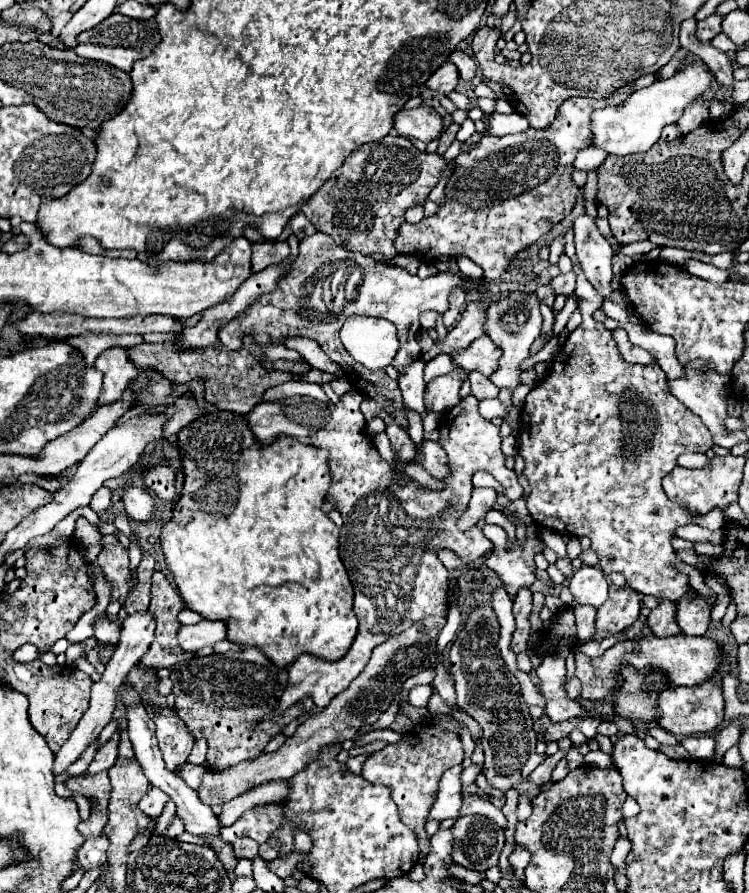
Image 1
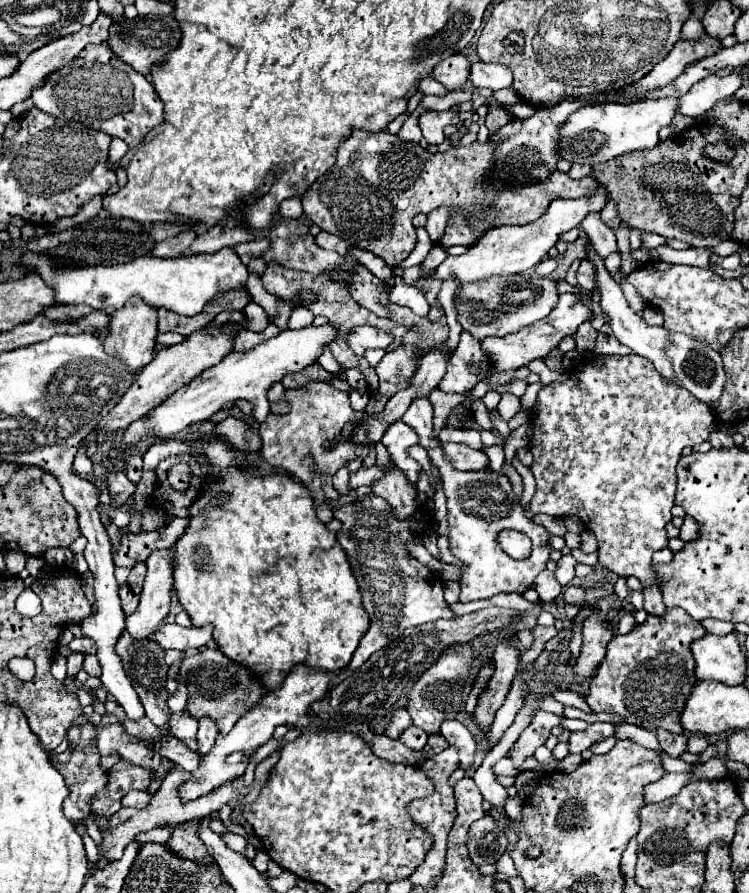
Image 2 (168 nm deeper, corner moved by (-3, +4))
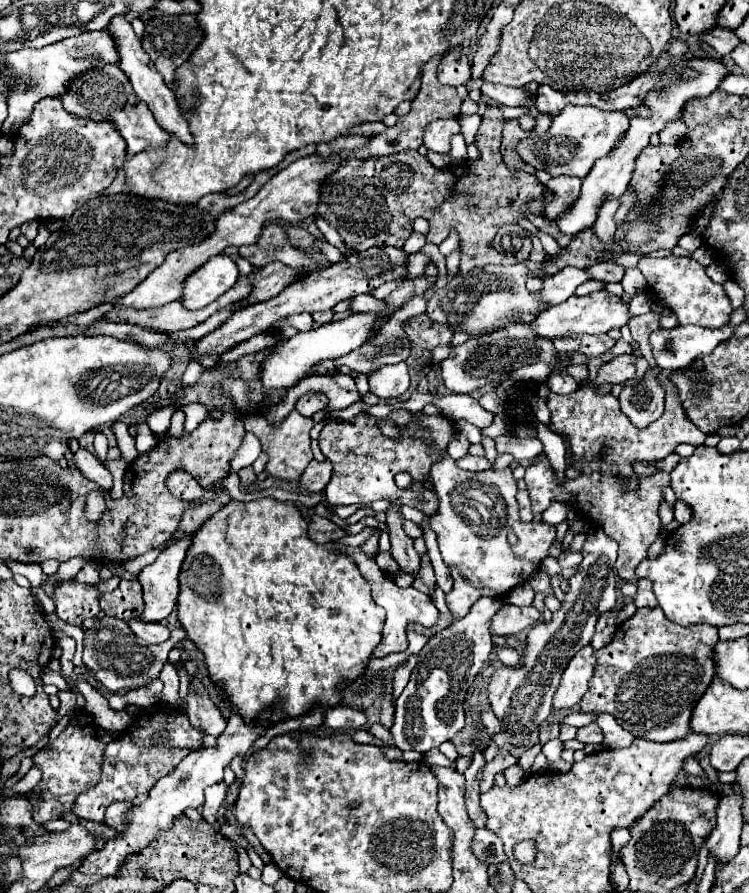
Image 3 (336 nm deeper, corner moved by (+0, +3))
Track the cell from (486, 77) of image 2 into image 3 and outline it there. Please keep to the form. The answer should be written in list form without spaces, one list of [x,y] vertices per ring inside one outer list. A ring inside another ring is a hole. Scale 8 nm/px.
[[[483,83],[481,93],[495,99],[501,105],[509,107],[535,107],[535,95],[531,95],[523,87],[507,87],[507,85],[493,85],[493,83]]]

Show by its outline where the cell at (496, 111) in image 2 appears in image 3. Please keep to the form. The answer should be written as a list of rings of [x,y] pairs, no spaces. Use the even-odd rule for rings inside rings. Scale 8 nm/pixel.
[[[489,105],[483,113],[474,142],[479,149],[479,159],[469,165],[469,173],[461,173],[461,169],[455,169],[455,175],[453,171],[437,171],[417,151],[401,151],[389,157],[365,161],[349,157],[349,161],[343,161],[341,169],[333,173],[323,185],[319,215],[337,227],[343,243],[353,251],[387,245],[403,247],[405,239],[413,231],[413,221],[417,217],[425,217],[430,224],[426,235],[428,243],[439,245],[448,236],[449,229],[455,229],[459,233],[459,273],[469,273],[471,269],[487,264],[512,265],[526,261],[532,244],[524,244],[516,255],[491,249],[491,243],[501,225],[515,223],[519,217],[527,217],[527,213],[541,215],[545,207],[545,201],[541,197],[545,187],[537,181],[537,177],[523,171],[519,171],[519,177],[511,177],[511,171],[505,167],[499,151],[503,125],[505,119],[501,109]],[[457,181],[461,181],[461,191],[457,191]]]

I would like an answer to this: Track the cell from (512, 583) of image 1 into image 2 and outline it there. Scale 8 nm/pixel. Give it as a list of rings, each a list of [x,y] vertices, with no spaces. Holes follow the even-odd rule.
[[[418,396],[408,412],[404,412],[402,420],[416,430],[420,436],[420,444],[428,450],[428,456],[432,462],[440,468],[444,492],[448,498],[448,522],[450,522],[450,552],[466,564],[462,570],[460,580],[460,602],[480,600],[480,598],[492,598],[502,592],[526,592],[534,586],[536,576],[546,568],[548,556],[552,552],[552,546],[548,542],[550,534],[544,526],[538,526],[536,522],[528,520],[522,512],[522,506],[514,500],[512,486],[506,476],[500,476],[496,472],[458,472],[450,466],[448,458],[442,452],[442,446],[432,440],[432,404],[428,398]],[[502,528],[518,530],[526,534],[532,540],[532,554],[526,560],[514,560],[506,552],[500,550],[496,544],[496,534]]]

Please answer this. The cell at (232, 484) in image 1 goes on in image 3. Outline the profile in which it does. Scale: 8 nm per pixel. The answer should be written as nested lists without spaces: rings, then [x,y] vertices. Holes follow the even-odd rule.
[[[257,499],[257,501],[249,501],[249,503],[229,501],[211,519],[207,519],[201,525],[201,529],[195,533],[193,545],[189,547],[187,557],[183,561],[179,581],[181,581],[181,593],[179,593],[179,601],[177,601],[179,621],[183,625],[183,629],[187,631],[187,637],[195,643],[197,651],[201,651],[205,655],[203,661],[207,667],[207,677],[211,679],[211,683],[215,687],[221,689],[221,693],[225,695],[229,705],[247,723],[255,723],[265,709],[271,709],[269,723],[275,725],[287,717],[291,717],[291,719],[303,717],[303,715],[311,713],[315,707],[321,707],[321,709],[339,707],[341,697],[343,697],[341,685],[345,685],[345,681],[355,681],[355,677],[359,677],[365,671],[365,667],[373,655],[373,649],[381,641],[385,611],[373,603],[369,583],[359,573],[357,565],[347,555],[341,555],[333,543],[319,545],[307,537],[307,523],[293,503],[281,503],[275,499]]]

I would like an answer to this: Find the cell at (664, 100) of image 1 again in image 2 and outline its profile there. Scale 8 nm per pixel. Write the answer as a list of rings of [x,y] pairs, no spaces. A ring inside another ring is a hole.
[[[678,96],[656,98],[656,100],[638,100],[630,104],[598,104],[584,106],[576,110],[564,128],[560,130],[560,156],[570,160],[572,164],[598,164],[618,158],[622,154],[654,148],[658,140],[660,128],[668,126],[678,110]]]

